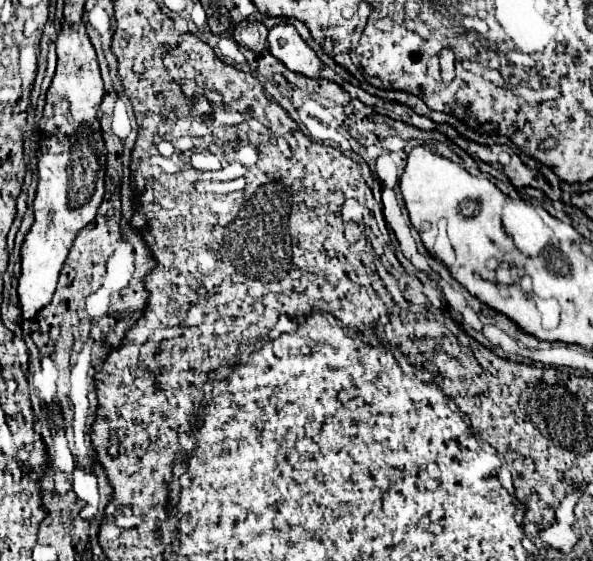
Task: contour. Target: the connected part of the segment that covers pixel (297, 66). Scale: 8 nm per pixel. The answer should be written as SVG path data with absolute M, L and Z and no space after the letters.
M281 23L269 29L269 51L291 71L307 75L307 77L321 77L323 63L317 53L301 39L293 25Z

